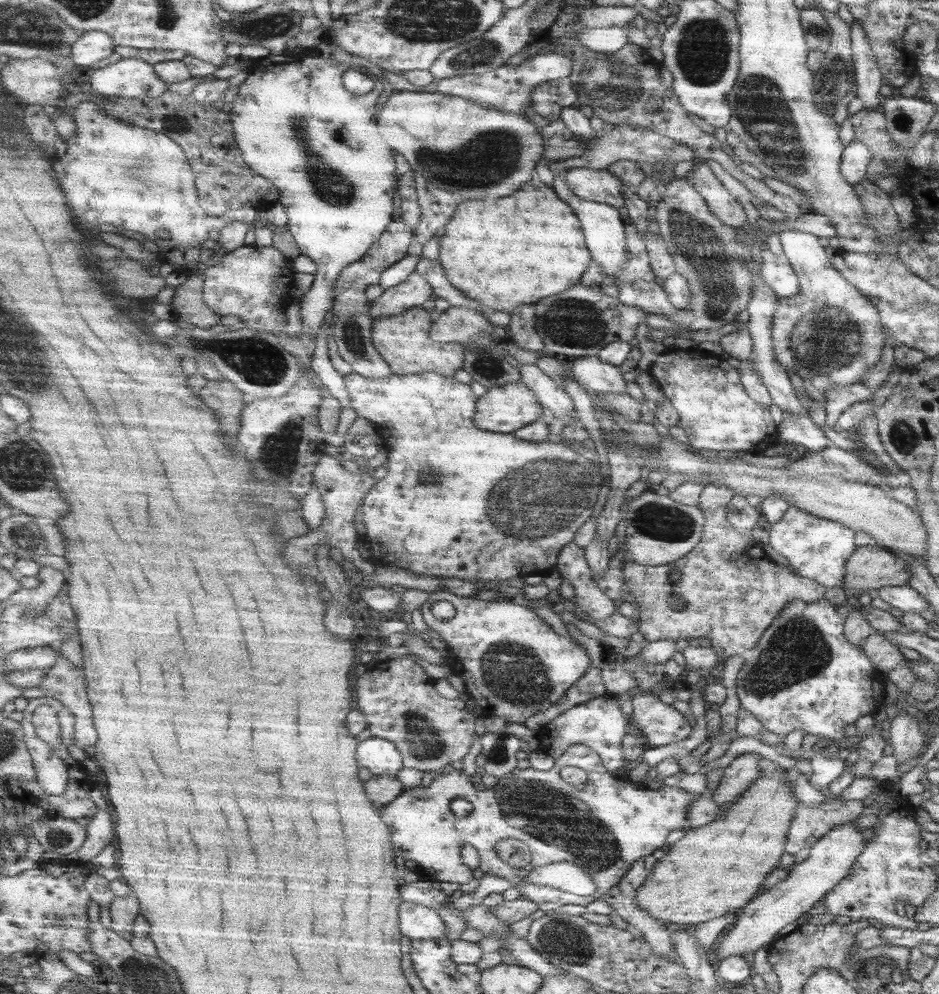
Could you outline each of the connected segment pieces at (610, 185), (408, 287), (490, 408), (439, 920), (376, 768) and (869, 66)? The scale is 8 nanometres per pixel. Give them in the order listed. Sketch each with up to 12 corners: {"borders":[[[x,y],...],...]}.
{"borders":[[[573,168],[567,186],[583,200],[627,206],[607,170]],[[415,272],[371,302],[367,314],[395,318],[435,298],[433,286]],[[525,380],[487,390],[477,424],[515,434],[541,420],[543,404]],[[401,904],[403,936],[443,940],[449,932],[439,910]],[[361,742],[357,760],[375,776],[395,776],[405,766],[397,744]],[[857,20],[851,24],[855,98],[881,106],[881,72]]]}

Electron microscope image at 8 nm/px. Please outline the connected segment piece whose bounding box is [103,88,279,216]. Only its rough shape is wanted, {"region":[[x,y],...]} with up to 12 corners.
{"region":[[165,90],[103,104],[185,148],[201,206],[261,214],[279,188],[239,150],[233,112]]}

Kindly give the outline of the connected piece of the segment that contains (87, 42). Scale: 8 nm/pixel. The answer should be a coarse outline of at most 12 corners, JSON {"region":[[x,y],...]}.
{"region":[[83,32],[71,48],[77,68],[103,62],[117,44],[105,32]]}

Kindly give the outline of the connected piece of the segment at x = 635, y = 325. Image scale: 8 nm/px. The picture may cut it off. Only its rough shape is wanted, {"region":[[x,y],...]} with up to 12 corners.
{"region":[[599,286],[537,304],[543,358],[595,358],[651,316]]}

